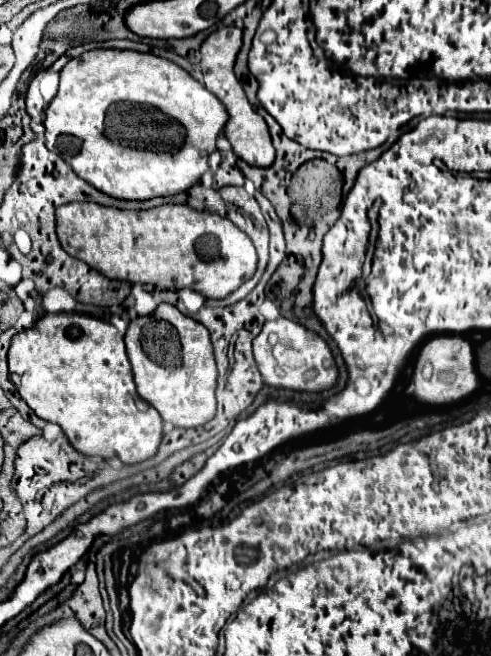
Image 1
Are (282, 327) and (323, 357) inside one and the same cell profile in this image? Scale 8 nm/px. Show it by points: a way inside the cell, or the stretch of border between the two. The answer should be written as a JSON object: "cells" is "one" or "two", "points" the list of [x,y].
{"cells":"one","points":[[285,335]]}

